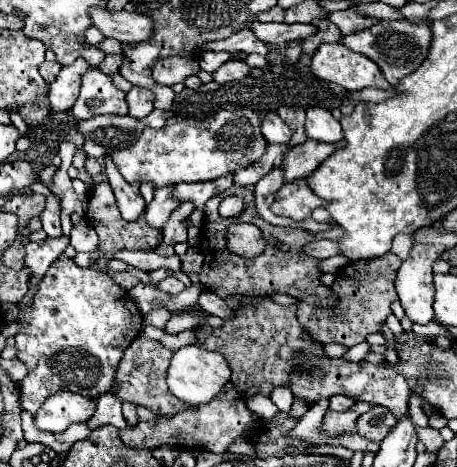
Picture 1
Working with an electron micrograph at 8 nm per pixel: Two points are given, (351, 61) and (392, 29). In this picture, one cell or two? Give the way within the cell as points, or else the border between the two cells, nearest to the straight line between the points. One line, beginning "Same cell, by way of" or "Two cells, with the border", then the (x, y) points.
Two cells, with the border (339, 42), (349, 48), (349, 50), (364, 54), (367, 58), (373, 60), (392, 87)

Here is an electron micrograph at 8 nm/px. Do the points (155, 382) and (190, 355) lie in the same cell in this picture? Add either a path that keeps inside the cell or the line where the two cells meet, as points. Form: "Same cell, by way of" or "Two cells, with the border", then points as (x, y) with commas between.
Two cells, with the border (174, 353), (166, 379), (169, 390), (179, 400), (197, 406)

